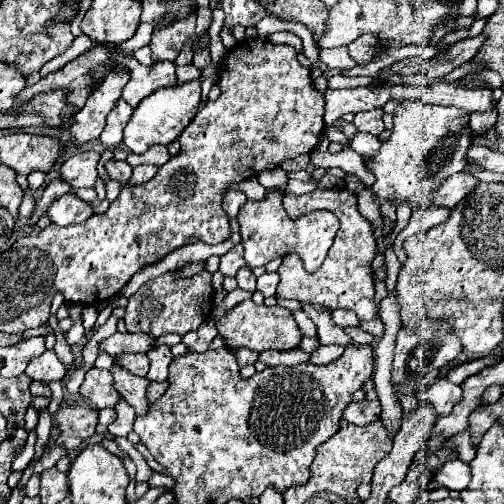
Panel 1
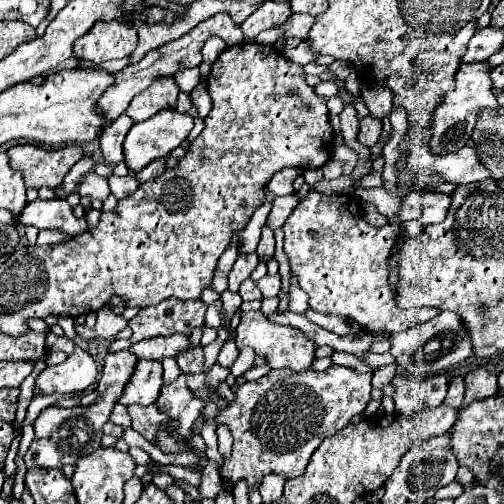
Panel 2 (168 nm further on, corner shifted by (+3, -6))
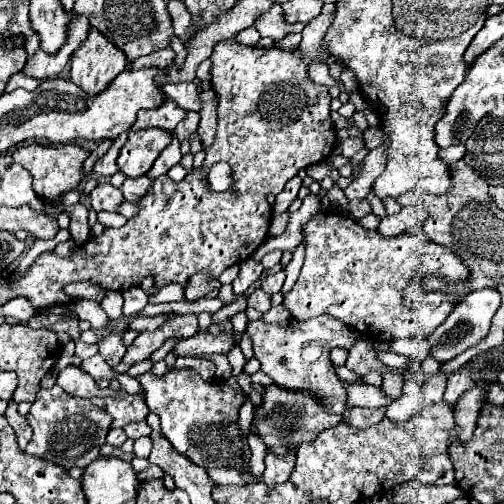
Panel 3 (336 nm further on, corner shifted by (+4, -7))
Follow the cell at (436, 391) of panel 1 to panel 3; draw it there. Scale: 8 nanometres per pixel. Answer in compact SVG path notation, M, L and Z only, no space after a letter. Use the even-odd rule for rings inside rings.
M454 373L448 377L448 387L446 387L446 393L444 393L444 399L454 405L458 401L458 397L468 389L472 387L472 379L466 375L466 373Z

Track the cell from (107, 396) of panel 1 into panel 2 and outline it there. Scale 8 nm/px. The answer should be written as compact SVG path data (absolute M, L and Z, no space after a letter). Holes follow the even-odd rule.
M115 404L115 406L113 406L113 412L111 412L111 422L113 422L113 424L119 424L119 426L123 426L123 428L131 426L131 418L129 418L127 408L125 408L123 404Z

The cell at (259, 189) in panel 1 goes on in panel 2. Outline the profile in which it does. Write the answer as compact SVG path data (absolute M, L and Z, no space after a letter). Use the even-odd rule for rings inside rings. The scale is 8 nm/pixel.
M269 224L263 226L263 234L261 234L261 242L257 246L257 254L261 260L271 260L275 252L275 238L273 238L273 228Z

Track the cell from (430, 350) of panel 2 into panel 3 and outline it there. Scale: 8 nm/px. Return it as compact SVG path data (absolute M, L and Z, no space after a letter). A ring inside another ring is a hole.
M480 289L480 291L476 291L476 293L470 293L458 307L456 307L456 311L446 319L446 323L444 325L440 325L430 337L428 337L428 341L432 343L432 347L436 347L436 359L440 359L440 361L450 361L450 359L454 359L456 355L460 355L460 353L464 353L468 347L472 347L472 345L476 345L478 341L482 341L486 335L488 335L488 331L490 331L490 321L492 321L492 317L496 315L496 311L498 311L498 307L500 307L500 293L496 291L496 289Z

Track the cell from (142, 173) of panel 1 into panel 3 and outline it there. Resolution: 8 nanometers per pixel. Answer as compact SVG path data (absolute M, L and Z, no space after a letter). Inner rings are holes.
M174 137L172 143L160 153L160 157L154 161L154 167L146 173L150 179L156 179L160 175L166 175L170 167L178 165L182 159L182 151L180 151L180 141Z

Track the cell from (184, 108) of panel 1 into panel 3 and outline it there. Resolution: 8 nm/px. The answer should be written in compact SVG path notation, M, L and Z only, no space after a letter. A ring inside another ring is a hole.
M138 131L130 133L126 145L120 149L118 155L118 169L124 173L124 177L136 179L150 171L152 163L158 159L162 149L172 141L172 135L166 131Z

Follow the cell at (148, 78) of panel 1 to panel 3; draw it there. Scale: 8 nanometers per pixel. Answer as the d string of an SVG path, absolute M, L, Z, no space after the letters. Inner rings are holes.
M168 99L168 103L164 103L164 107L158 107L158 111L140 111L136 127L132 127L132 131L158 127L158 129L164 129L168 133L174 133L176 125L184 117L186 117L186 111L180 109L172 99Z

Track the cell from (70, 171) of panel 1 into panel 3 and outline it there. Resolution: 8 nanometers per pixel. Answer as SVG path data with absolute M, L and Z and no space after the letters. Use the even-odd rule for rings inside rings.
M98 183L92 193L90 193L90 199L92 199L92 209L98 213L98 211L110 211L110 213L116 213L118 207L124 203L124 195L120 189L116 189L114 185L110 183Z

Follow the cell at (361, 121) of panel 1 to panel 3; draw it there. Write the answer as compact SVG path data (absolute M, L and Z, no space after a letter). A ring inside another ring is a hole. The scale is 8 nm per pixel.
M348 137L348 139L344 139L342 143L340 143L340 149L342 149L342 155L346 157L346 159L350 159L356 151L360 151L364 147L364 143L362 143L362 139L352 139L352 137Z

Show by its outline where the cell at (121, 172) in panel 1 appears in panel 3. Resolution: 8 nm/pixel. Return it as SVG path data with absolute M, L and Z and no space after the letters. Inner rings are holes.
M142 175L138 179L126 179L120 189L122 189L126 201L138 203L150 191L150 187L152 187L152 179L146 177L146 175Z

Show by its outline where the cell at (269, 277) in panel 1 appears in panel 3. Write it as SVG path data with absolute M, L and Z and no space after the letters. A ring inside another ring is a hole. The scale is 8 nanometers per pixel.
M278 271L274 275L266 275L262 281L262 291L266 291L268 295L274 295L282 289L284 285L284 271Z

